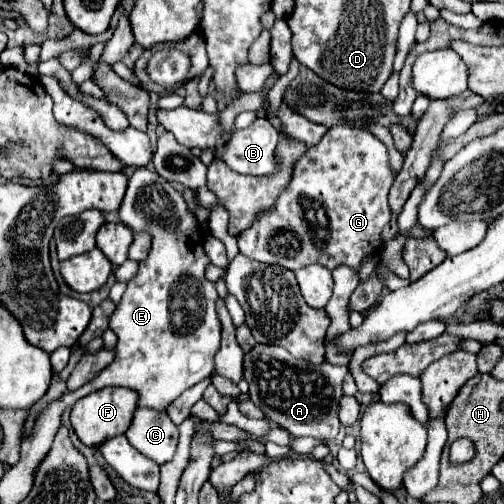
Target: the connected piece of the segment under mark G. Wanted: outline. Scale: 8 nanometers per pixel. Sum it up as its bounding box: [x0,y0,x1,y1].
[238,124,394,272]

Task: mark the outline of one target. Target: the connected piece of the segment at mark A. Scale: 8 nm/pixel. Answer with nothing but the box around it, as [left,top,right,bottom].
[244,344,346,442]

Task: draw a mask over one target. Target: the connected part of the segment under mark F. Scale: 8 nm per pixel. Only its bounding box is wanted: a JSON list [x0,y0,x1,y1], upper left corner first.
[70,388,138,448]

